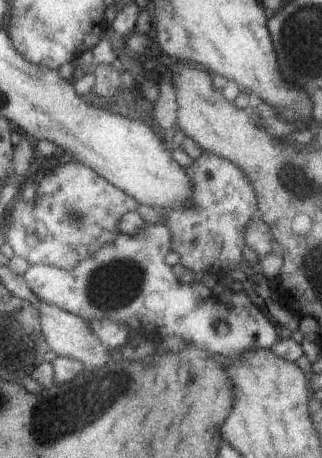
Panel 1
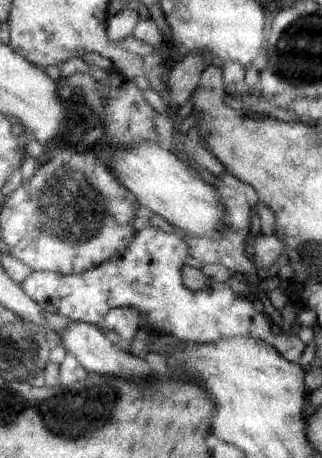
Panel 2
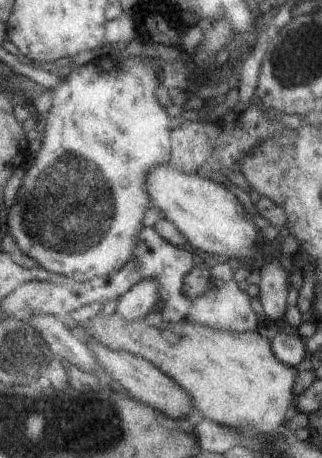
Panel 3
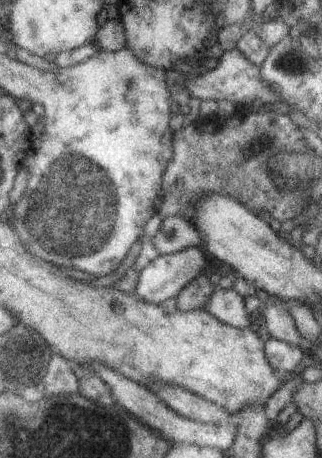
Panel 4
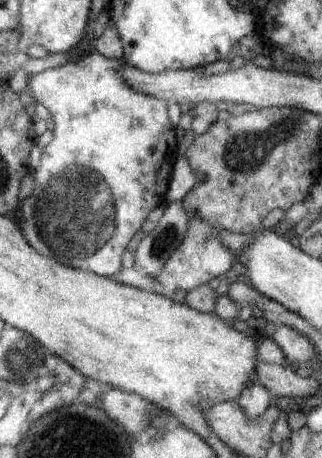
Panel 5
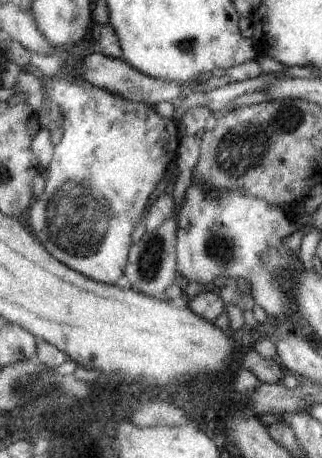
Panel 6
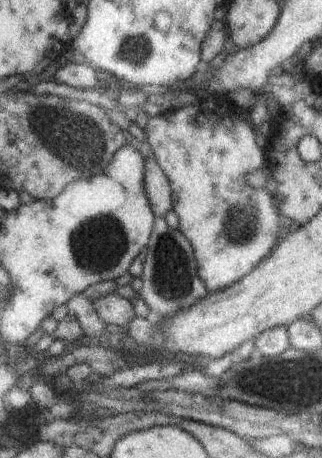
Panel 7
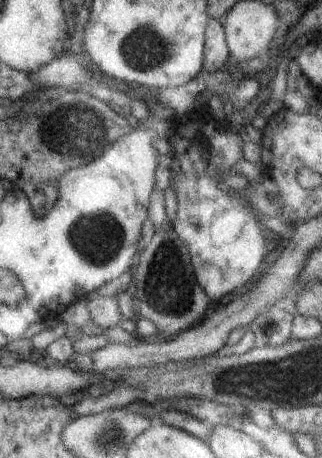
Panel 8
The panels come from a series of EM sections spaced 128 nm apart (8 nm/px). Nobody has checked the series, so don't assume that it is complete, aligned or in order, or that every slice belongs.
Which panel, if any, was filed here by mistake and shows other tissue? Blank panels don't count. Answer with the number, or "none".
none

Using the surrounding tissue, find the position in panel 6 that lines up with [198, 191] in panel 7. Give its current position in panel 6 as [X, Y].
[123, 191]

